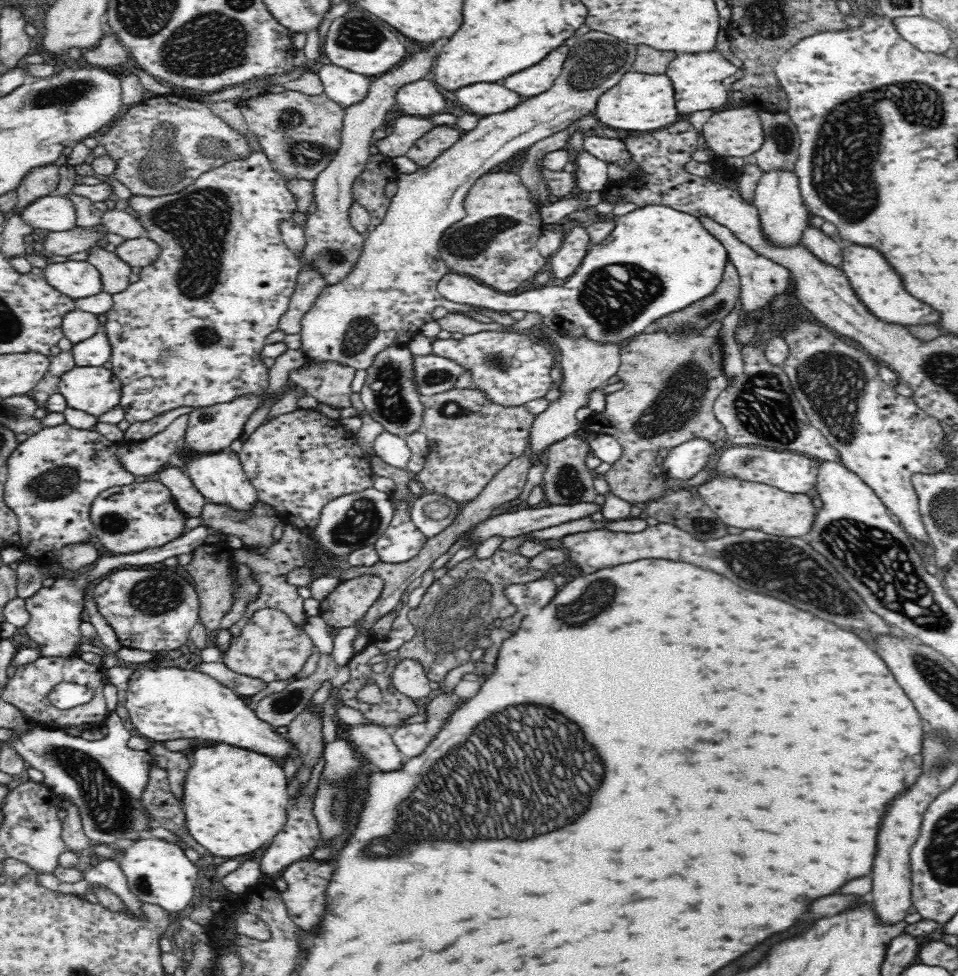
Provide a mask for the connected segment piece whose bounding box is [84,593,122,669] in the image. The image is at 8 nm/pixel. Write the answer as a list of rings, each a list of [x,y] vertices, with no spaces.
[[[84,593],[84,606],[87,610],[86,617],[96,628],[98,634],[98,643],[106,649],[106,654],[101,658],[102,666],[108,668],[109,666],[115,667],[118,664],[118,659],[114,657],[114,654],[122,648],[117,635],[108,624],[107,620],[100,614],[98,605],[95,604],[93,595],[90,596],[88,593]]]

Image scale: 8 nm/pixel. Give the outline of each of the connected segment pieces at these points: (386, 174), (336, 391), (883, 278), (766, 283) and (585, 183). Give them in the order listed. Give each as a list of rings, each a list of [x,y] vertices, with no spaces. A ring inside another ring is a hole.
[[[381,153],[370,156],[366,168],[352,185],[353,199],[361,204],[371,216],[371,224],[381,223],[391,199],[384,196],[384,186],[398,174],[392,157]]]
[[[306,363],[303,368],[290,370],[289,380],[296,386],[318,400],[319,403],[326,404],[336,409],[348,408],[351,406],[350,396],[352,396],[352,379],[356,370],[350,366],[338,363]]]
[[[843,244],[843,263],[841,269],[844,271],[852,290],[856,293],[856,297],[860,302],[866,304],[866,308],[872,312],[877,319],[880,318],[886,324],[934,324],[940,320],[940,314],[934,308],[928,308],[924,302],[914,300],[914,296],[910,296],[904,290],[904,284],[900,280],[900,276],[896,274],[896,270],[892,270],[892,266],[888,266],[888,260],[884,260],[884,256],[872,248],[864,248],[864,246],[856,246],[856,244],[848,244],[844,248]]]
[[[707,216],[696,217],[698,217],[698,220],[700,220],[706,230],[720,239],[720,242],[726,247],[726,251],[728,251],[729,260],[732,261],[732,264],[738,271],[740,279],[739,302],[741,302],[743,316],[759,308],[766,307],[773,296],[789,288],[791,285],[791,274],[787,268],[776,264],[773,260],[766,258],[764,255],[760,256],[755,250],[752,250],[750,246],[738,240],[738,238],[732,234],[731,230],[714,222],[711,218]]]
[[[587,150],[573,155],[576,165],[576,188],[586,196],[594,190],[601,191],[608,181],[607,164],[603,160],[592,156]]]

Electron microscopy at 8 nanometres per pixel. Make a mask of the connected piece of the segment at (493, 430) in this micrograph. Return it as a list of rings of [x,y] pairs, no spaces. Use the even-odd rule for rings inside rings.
[[[452,389],[424,399],[422,430],[428,439],[428,456],[424,470],[415,474],[424,492],[446,495],[458,502],[474,500],[486,484],[503,470],[512,460],[527,451],[530,428],[535,416],[522,406],[500,406],[488,401],[488,397],[476,389]]]

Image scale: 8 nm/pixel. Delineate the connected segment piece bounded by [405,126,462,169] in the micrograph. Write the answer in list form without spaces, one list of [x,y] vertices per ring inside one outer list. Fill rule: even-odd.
[[[434,126],[422,135],[405,154],[420,169],[428,166],[437,156],[448,150],[461,137],[462,132],[455,126]]]

